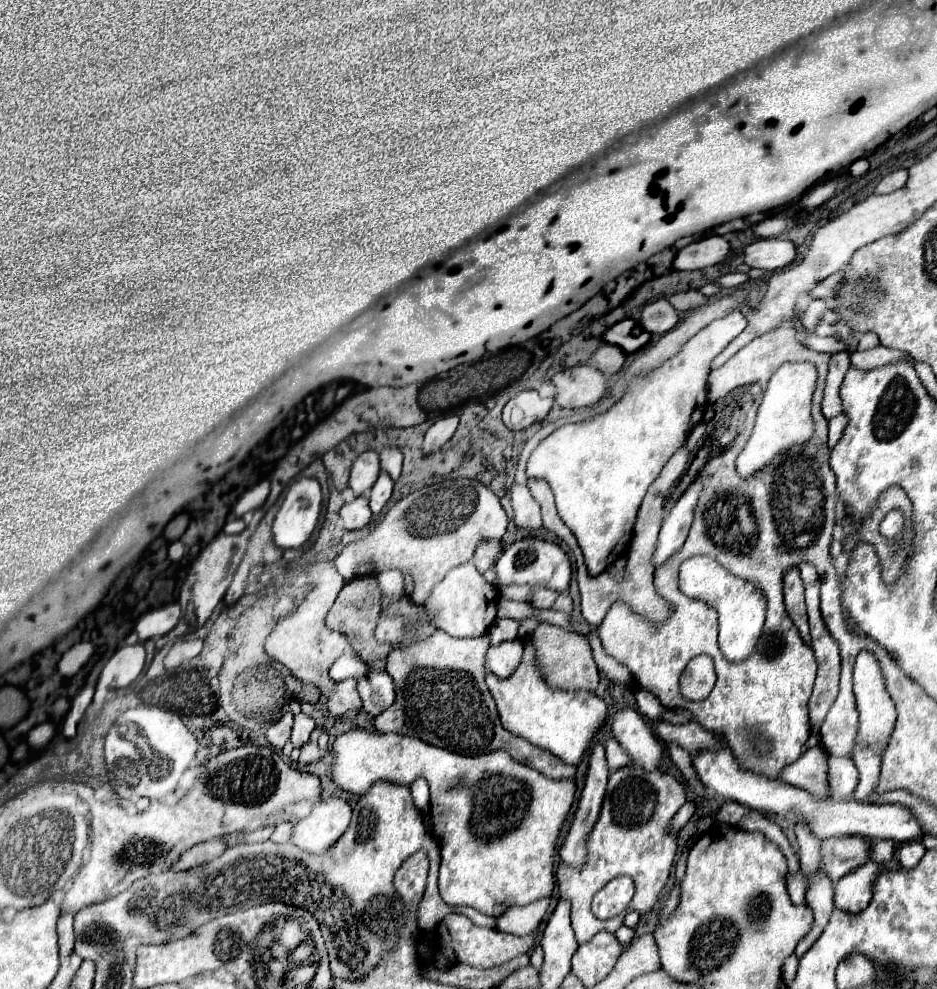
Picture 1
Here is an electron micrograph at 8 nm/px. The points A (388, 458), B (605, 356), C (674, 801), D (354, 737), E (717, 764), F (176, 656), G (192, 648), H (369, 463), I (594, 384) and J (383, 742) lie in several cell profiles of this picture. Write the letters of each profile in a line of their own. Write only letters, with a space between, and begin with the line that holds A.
A
B
C
D J
E
F G
H
I

